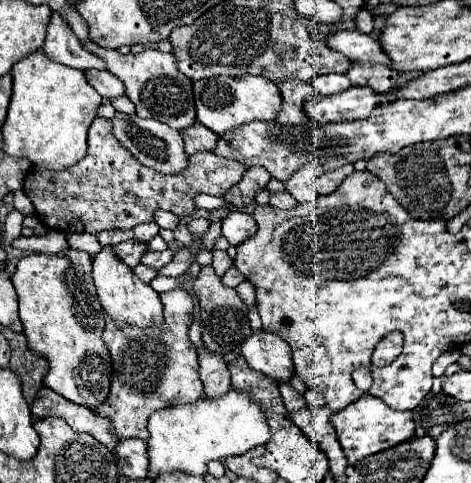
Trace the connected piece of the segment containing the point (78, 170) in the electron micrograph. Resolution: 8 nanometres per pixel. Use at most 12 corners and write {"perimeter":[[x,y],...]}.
{"perimeter":[[96,117],[86,157],[32,167],[24,193],[46,227],[100,233],[190,217],[248,167],[206,151],[170,177]]}

